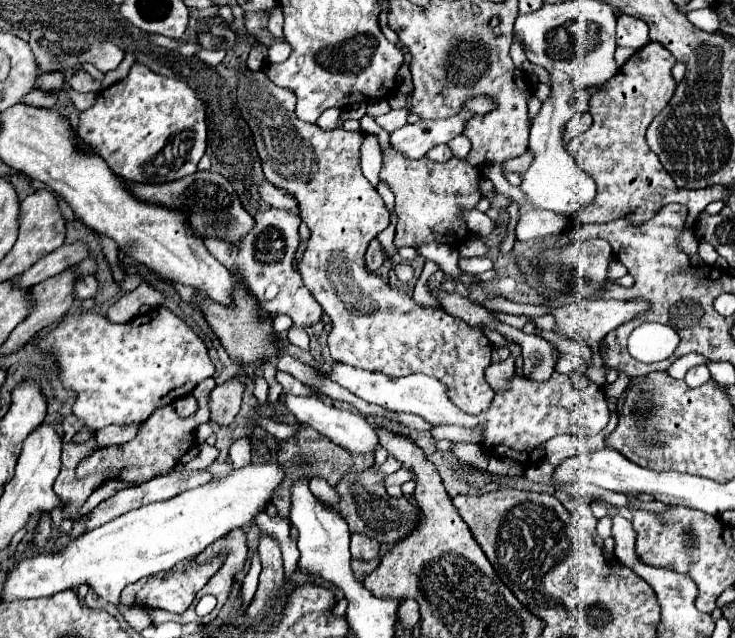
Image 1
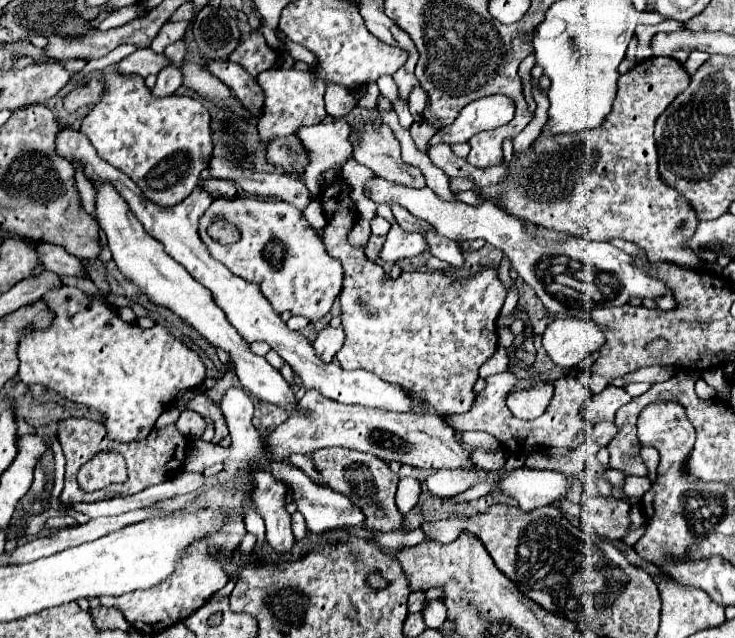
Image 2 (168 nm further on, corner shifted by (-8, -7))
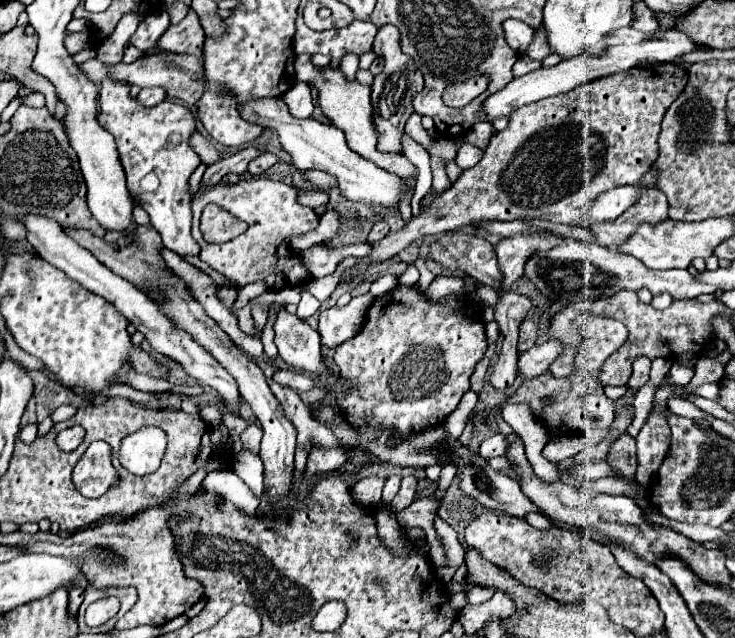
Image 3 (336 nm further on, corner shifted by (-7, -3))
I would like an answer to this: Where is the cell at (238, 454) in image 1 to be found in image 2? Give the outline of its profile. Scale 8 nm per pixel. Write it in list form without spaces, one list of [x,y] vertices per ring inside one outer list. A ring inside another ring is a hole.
[[[258,472],[254,478],[256,490],[252,492],[252,500],[266,522],[266,540],[278,554],[290,552],[294,534],[290,528],[290,514],[286,512],[288,486],[270,472]]]

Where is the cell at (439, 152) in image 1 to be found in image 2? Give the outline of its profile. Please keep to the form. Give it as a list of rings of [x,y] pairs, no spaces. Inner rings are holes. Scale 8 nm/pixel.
[[[650,58],[618,78],[614,106],[598,128],[548,136],[546,126],[542,126],[540,136],[524,154],[514,154],[510,162],[490,168],[470,166],[448,144],[432,146],[428,156],[448,178],[470,176],[480,196],[490,202],[502,202],[510,216],[586,240],[630,240],[644,248],[652,262],[702,268],[704,262],[684,246],[692,238],[698,218],[692,206],[660,180],[654,140],[656,118],[688,84],[690,76],[680,62],[674,58]]]

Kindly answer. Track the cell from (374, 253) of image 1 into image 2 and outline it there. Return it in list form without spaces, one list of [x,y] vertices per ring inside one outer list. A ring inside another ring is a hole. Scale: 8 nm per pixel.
[[[374,234],[370,236],[370,240],[368,240],[368,244],[366,244],[366,256],[368,256],[370,260],[376,260],[376,256],[378,256],[378,252],[380,252],[384,240],[386,240],[386,236],[374,236]]]

